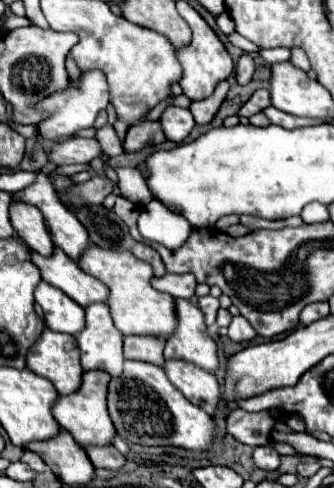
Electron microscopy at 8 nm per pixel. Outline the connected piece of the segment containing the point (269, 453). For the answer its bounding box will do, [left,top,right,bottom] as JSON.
[253,443,279,471]

